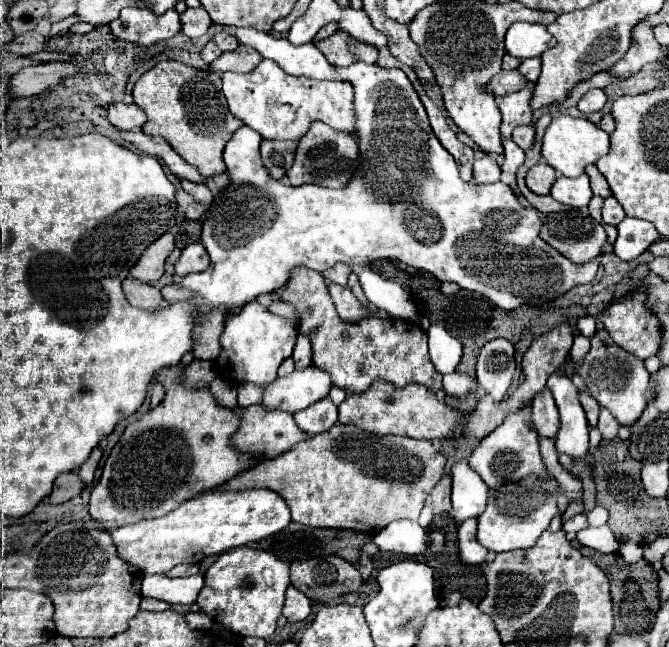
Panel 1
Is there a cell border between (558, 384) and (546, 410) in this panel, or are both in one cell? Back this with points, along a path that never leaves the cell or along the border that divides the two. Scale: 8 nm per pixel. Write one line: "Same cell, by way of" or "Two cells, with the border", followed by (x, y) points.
Two cells, with the border (546, 389), (549, 389), (551, 391), (551, 394), (555, 399), (560, 414), (560, 428), (558, 429), (557, 437), (554, 437), (554, 439)

